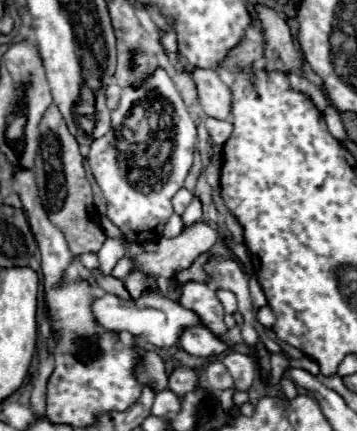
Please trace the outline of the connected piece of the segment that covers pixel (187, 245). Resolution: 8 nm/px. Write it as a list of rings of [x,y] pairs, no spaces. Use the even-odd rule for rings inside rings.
[[[101,216],[101,228],[103,228],[103,232],[105,232],[105,236],[107,238],[115,238],[115,240],[119,240],[119,242],[123,242],[123,246],[125,246],[125,250],[127,250],[127,258],[131,258],[133,260],[133,268],[135,270],[141,270],[143,274],[147,274],[147,276],[151,276],[151,278],[173,278],[177,272],[181,272],[181,270],[185,270],[185,268],[189,268],[191,266],[191,262],[199,256],[199,254],[203,254],[203,252],[209,252],[211,250],[211,246],[217,242],[217,238],[219,238],[219,232],[213,228],[213,226],[209,226],[207,222],[195,222],[193,226],[189,226],[189,228],[185,228],[179,236],[175,236],[175,238],[157,238],[155,242],[147,242],[147,244],[129,244],[127,240],[125,240],[125,236],[121,234],[121,230],[107,218],[107,216]]]

